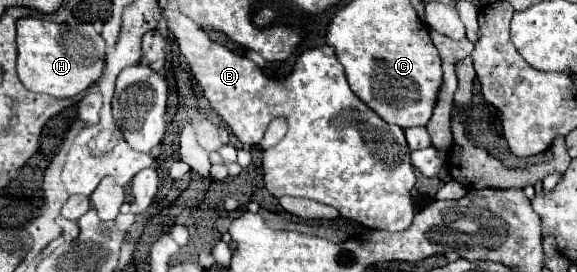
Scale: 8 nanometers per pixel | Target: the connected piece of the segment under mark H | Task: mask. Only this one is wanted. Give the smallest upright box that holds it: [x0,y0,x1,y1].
[17,17,105,99]

